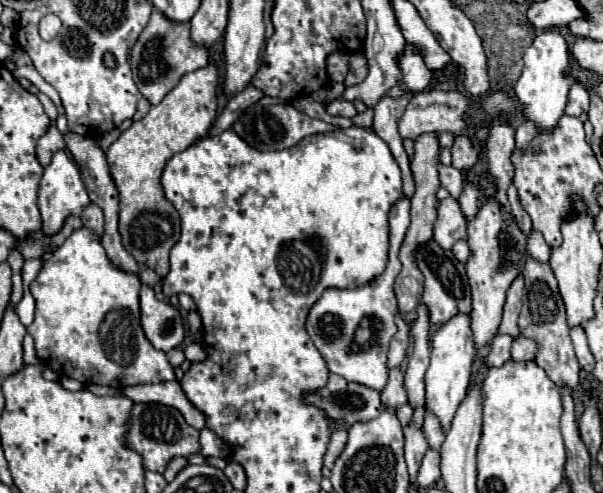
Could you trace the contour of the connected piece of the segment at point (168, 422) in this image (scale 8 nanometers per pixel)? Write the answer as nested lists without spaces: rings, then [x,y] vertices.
[[[136,403],[132,409],[132,427],[128,431],[128,445],[142,455],[144,469],[164,473],[166,463],[178,455],[198,453],[198,429],[190,427],[178,409],[160,403]]]

